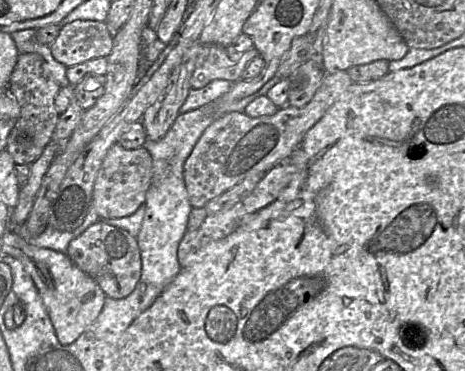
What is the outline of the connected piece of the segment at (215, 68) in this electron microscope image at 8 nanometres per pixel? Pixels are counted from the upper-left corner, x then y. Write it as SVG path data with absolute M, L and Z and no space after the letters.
M215 44L203 45L196 58L195 70L190 80L191 88L203 88L216 79L235 83L240 80L247 64L257 55L259 52L253 47L244 52L238 60L231 60L225 47Z

